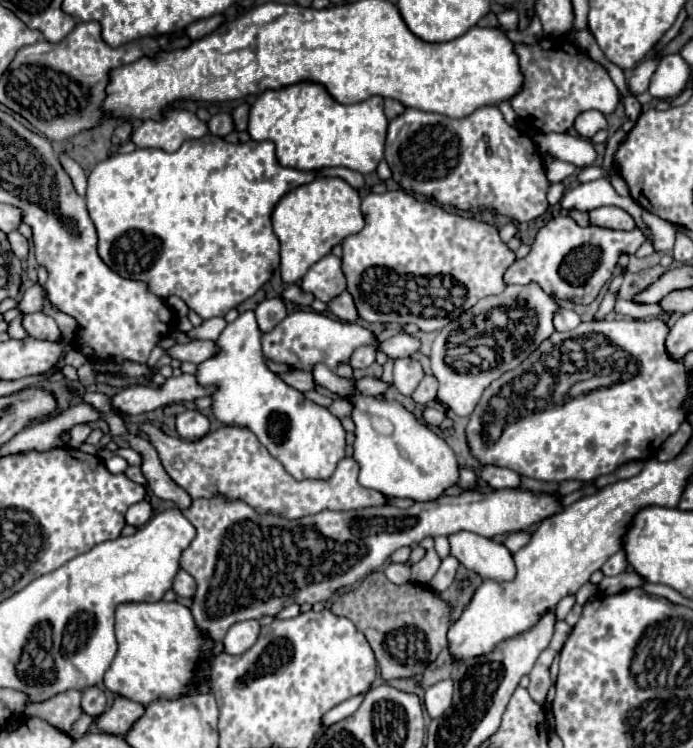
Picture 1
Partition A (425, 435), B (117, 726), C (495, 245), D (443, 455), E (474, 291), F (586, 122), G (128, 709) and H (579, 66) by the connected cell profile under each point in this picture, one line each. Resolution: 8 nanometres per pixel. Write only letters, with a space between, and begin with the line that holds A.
A D
B G
C E
F
H

